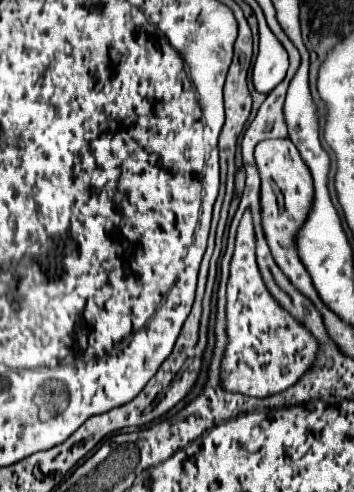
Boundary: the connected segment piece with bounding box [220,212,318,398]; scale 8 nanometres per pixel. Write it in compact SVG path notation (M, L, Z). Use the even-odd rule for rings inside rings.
M244 212L238 232L234 256L230 262L230 278L226 288L226 334L228 344L220 362L220 386L226 392L238 392L244 396L266 398L278 394L298 382L298 378L314 362L318 342L312 334L286 310L270 298L258 266L254 262L254 228L250 212Z

